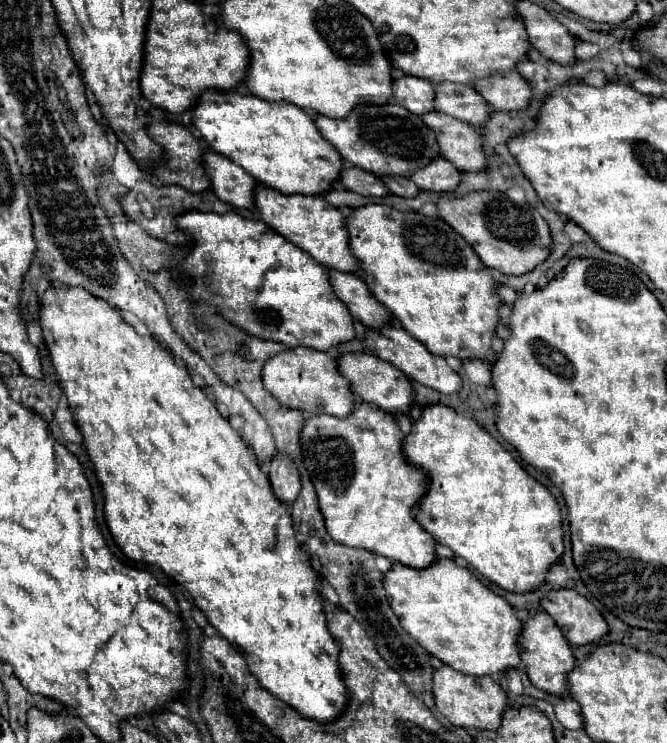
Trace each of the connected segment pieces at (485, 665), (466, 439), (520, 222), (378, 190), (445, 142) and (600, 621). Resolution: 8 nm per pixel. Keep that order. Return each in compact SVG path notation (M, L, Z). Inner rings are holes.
M436 560L424 570L394 564L394 568L386 572L384 588L402 628L406 628L426 652L454 670L470 676L492 676L522 666L518 650L522 622L512 604L494 594L468 568L458 566L454 560Z
M426 406L422 416L412 424L412 432L404 440L406 458L430 474L430 488L424 500L414 508L418 522L438 540L462 556L486 580L498 584L508 592L536 590L550 570L564 554L562 512L556 498L532 478L514 456L474 420L454 412L448 406Z
M472 192L468 196L442 196L438 200L442 220L446 220L478 252L480 260L502 274L522 276L532 272L550 256L552 236L548 222L530 204L514 204L506 194Z
M346 166L342 170L340 182L348 190L352 190L356 194L362 194L362 196L388 196L388 194L392 194L390 188L382 182L380 176L376 176L372 172L366 172L362 168L356 168L356 166Z
M430 112L422 116L430 128L438 134L442 156L450 160L460 172L482 172L488 166L482 150L482 132L472 124L452 118L442 112Z
M576 590L548 592L548 596L542 600L542 608L562 628L572 646L600 642L610 632L600 610Z

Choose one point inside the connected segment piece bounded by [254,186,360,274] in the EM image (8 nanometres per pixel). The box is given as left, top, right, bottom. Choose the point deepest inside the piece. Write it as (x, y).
(310, 222)

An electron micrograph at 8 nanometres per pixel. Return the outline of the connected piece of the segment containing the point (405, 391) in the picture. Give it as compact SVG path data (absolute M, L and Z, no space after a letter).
M358 352L358 354L342 354L338 358L338 370L342 376L346 376L352 382L352 392L358 400L364 400L368 404L374 404L382 408L384 412L390 414L408 414L412 404L414 404L414 388L410 378L404 376L402 380L402 370L392 366L390 362L368 354L368 352Z

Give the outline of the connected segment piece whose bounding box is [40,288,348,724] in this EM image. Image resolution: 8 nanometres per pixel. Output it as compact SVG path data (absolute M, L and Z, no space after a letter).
M48 288L42 298L42 334L48 344L48 350L52 352L52 364L56 368L56 374L60 378L60 386L70 402L74 420L84 436L84 446L88 450L88 456L96 468L98 480L102 482L104 490L104 514L106 524L116 540L116 544L122 548L122 552L136 562L152 564L162 568L168 576L172 576L178 584L182 584L196 600L196 606L206 614L210 624L226 638L242 656L246 656L246 662L250 664L250 670L254 676L260 678L260 684L274 696L278 696L282 702L286 702L290 708L298 710L300 716L306 716L310 720L328 724L342 716L346 704L348 704L348 688L342 678L342 670L338 664L338 642L328 630L328 620L324 614L324 600L320 594L318 580L322 574L312 566L312 560L306 552L302 552L302 544L296 540L296 530L290 514L290 506L286 502L280 502L270 486L270 478L262 472L256 456L246 446L240 432L232 430L230 422L218 412L216 404L208 400L206 394L198 386L194 386L186 366L182 366L168 350L160 348L160 344L150 336L140 336L122 316L116 308L110 308L104 300L98 300L96 296L90 296L84 288Z

